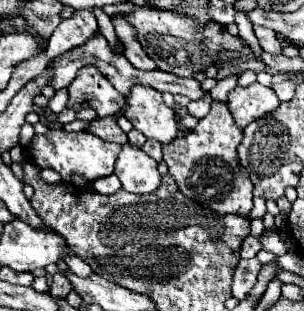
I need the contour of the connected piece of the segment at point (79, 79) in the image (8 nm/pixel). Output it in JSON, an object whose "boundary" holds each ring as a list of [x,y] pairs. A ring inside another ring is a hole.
{"boundary":[[[96,66],[80,68],[68,86],[68,92],[68,108],[74,108],[76,112],[82,108],[94,108],[98,116],[112,116],[126,102],[126,98],[114,90],[114,86]]]}

